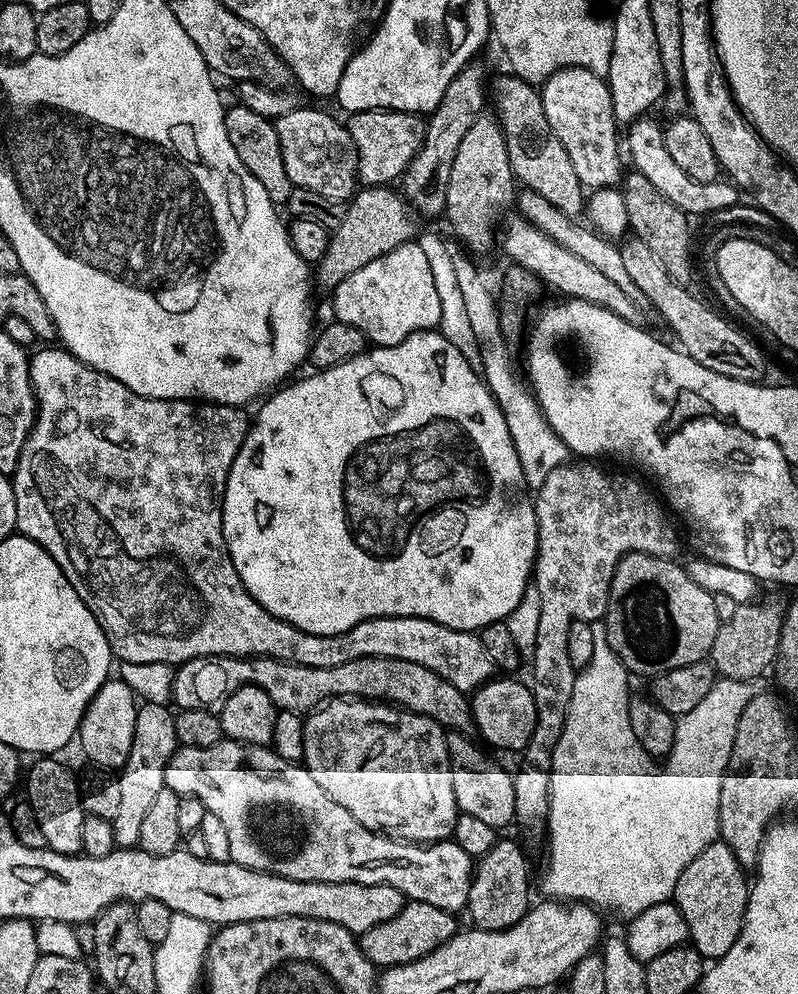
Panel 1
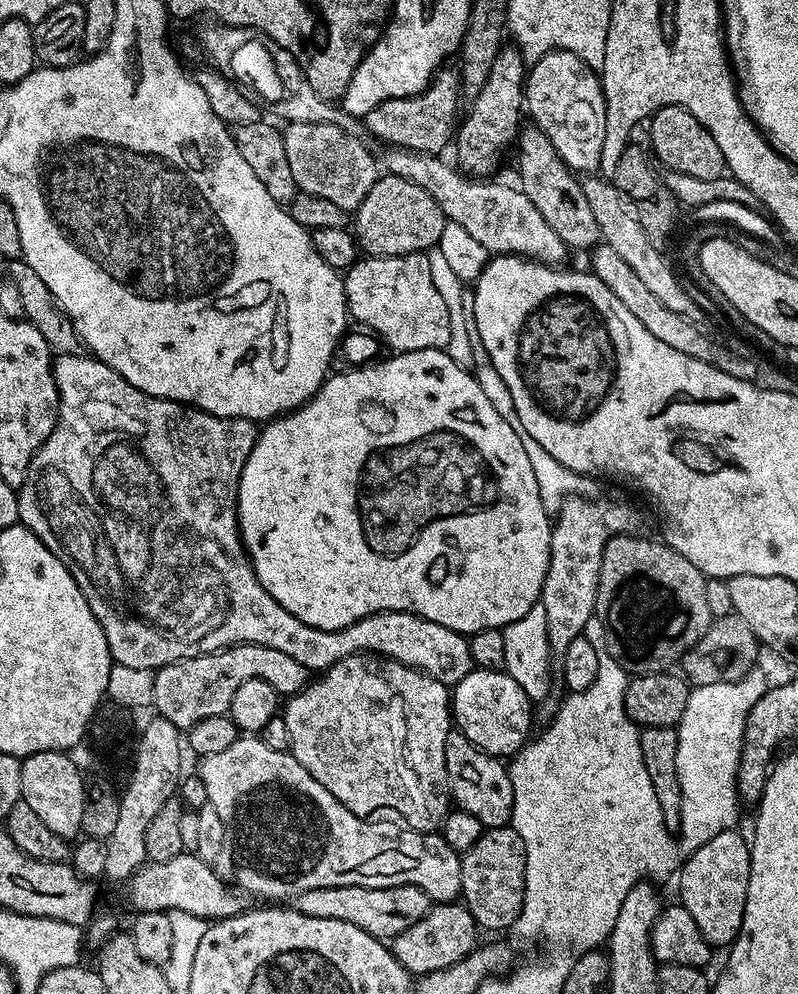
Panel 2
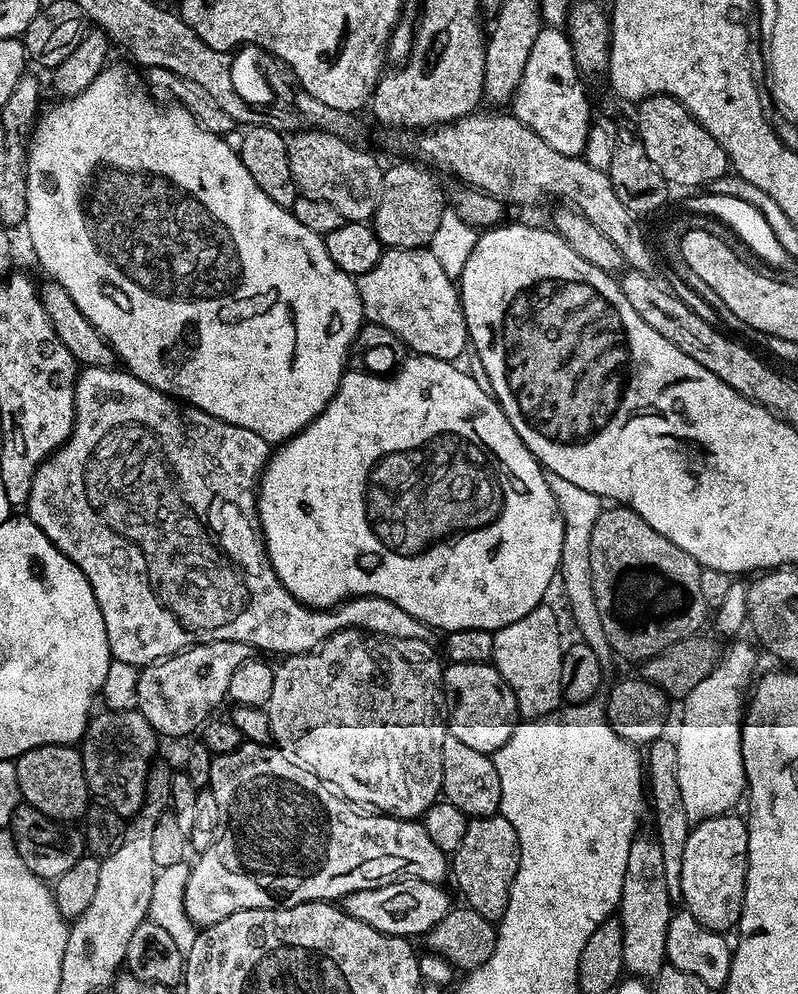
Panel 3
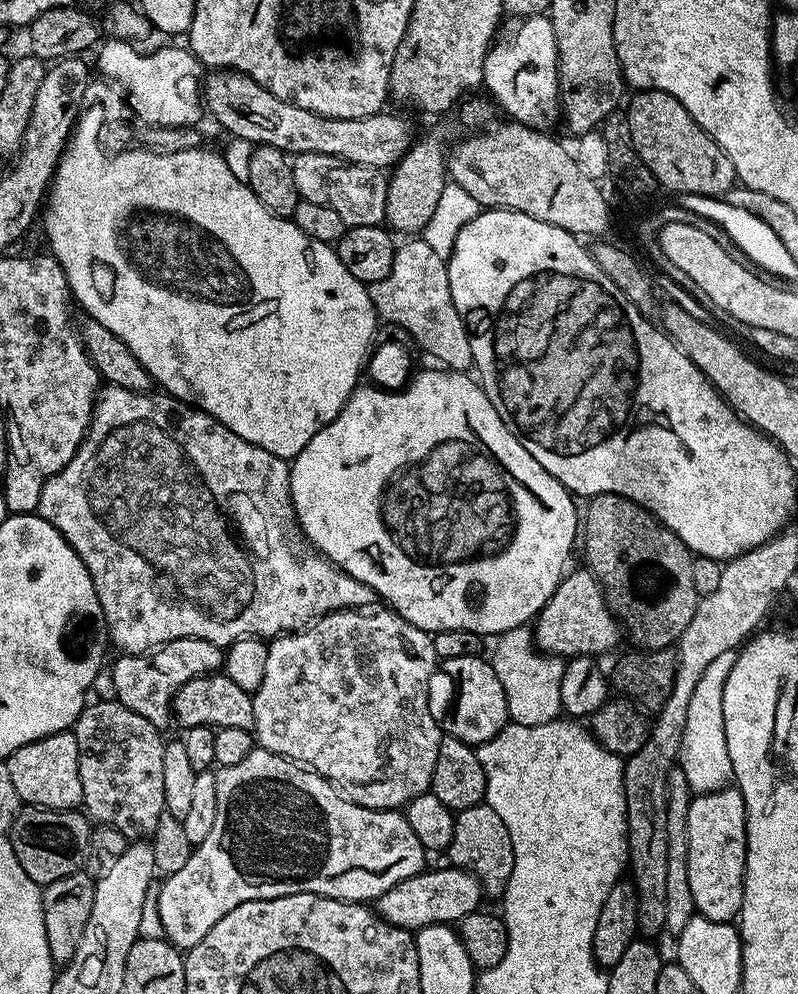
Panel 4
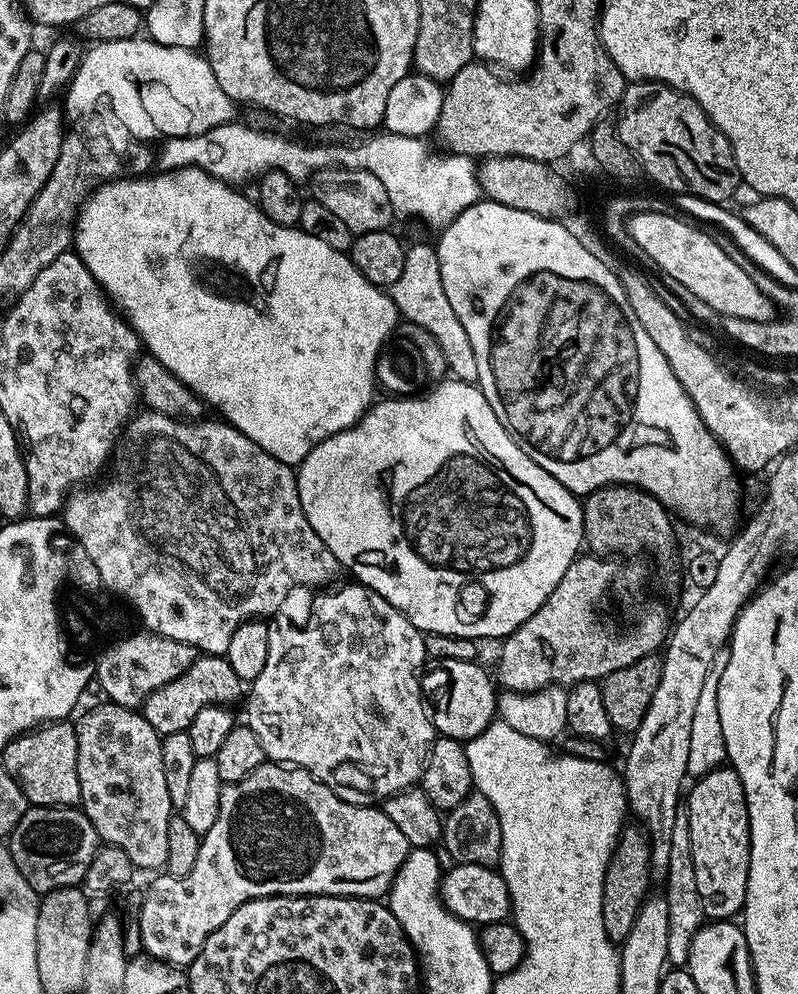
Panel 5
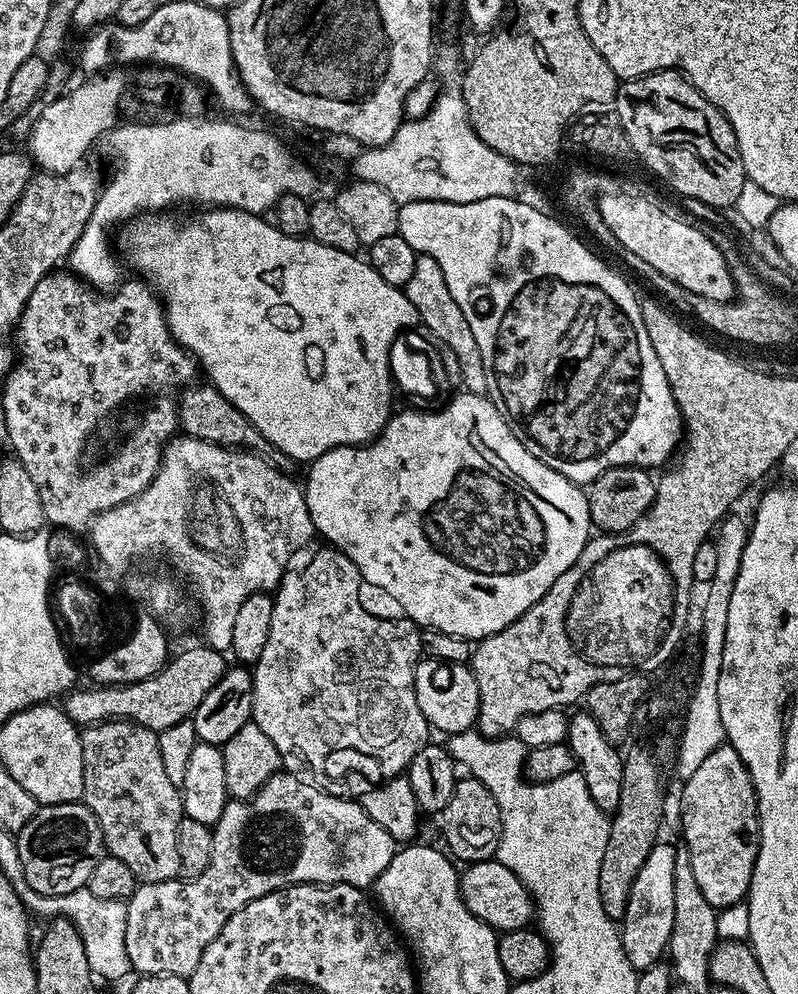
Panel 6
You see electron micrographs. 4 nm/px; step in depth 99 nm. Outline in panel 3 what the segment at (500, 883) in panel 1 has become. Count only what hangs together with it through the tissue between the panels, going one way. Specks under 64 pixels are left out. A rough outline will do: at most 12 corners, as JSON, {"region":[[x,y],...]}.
{"region":[[499,814],[469,819],[450,876],[482,918],[506,914],[520,843]]}

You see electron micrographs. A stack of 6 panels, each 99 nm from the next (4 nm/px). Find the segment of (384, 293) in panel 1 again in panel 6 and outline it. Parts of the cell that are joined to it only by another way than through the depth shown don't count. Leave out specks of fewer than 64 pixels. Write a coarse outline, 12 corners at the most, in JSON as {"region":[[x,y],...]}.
{"region":[[417,255],[403,288],[454,354],[463,387],[487,393],[478,342],[442,266]]}

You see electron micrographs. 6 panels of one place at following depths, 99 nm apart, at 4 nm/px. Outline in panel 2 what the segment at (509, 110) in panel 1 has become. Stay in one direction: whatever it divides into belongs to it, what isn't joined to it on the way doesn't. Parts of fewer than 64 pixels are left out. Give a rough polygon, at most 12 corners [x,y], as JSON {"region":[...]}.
{"region":[[520,129],[520,191],[569,250],[601,243],[577,173]]}

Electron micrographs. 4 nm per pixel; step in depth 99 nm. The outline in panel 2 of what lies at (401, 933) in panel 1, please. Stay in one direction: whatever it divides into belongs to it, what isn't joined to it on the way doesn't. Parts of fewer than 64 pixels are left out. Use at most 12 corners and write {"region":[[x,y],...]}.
{"region":[[436,902],[391,937],[414,978],[454,966],[478,947],[463,902]]}

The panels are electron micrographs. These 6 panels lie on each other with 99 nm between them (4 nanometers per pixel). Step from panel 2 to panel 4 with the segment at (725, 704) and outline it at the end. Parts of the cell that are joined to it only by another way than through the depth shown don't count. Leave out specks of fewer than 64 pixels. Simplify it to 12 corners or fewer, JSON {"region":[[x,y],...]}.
{"region":[[718,654],[690,698],[678,766],[693,793],[733,783]]}

